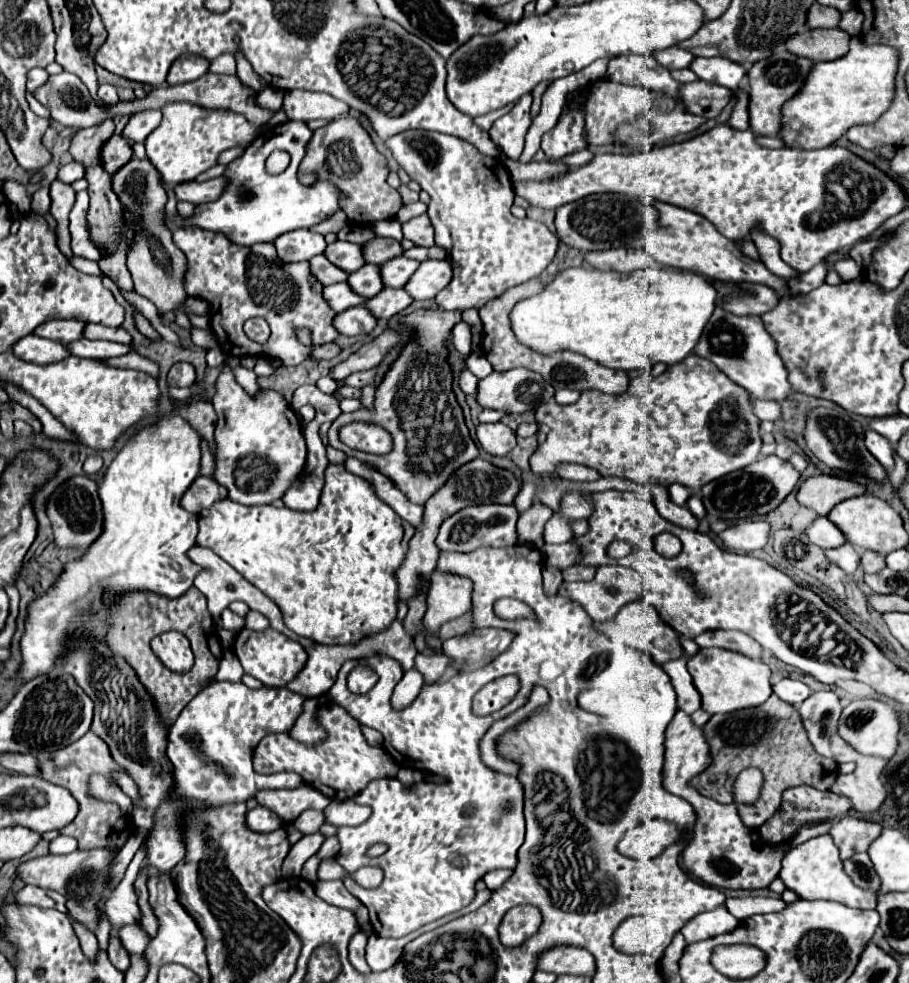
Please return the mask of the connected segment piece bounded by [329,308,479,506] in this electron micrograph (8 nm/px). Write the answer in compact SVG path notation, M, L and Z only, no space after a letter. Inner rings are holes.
M415 310L399 320L401 328L409 328L409 340L403 344L397 360L385 372L375 392L373 408L361 408L351 414L341 414L329 428L329 444L343 450L347 456L359 458L365 464L373 464L381 474L393 480L393 484L415 504L425 504L427 498L445 480L463 466L477 458L479 450L469 438L463 410L457 404L453 392L453 370L449 366L447 340L453 326L461 322L461 310ZM353 420L381 422L393 434L393 452L387 456L355 456L355 452L341 444L339 428Z

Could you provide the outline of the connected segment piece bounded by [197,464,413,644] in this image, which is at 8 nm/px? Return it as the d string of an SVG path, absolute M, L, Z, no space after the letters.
M329 464L325 470L325 486L321 492L321 500L313 512L295 512L289 508L273 508L273 506L243 506L243 504L237 504L225 498L225 500L215 502L211 508L199 512L197 544L213 550L219 558L223 558L229 566L233 566L247 582L257 586L261 592L265 592L265 596L269 596L279 606L285 626L293 630L295 634L311 638L319 644L359 644L361 640L369 636L385 632L391 626L391 622L397 618L397 582L395 582L393 572L403 562L405 552L407 552L407 542L411 540L411 536L413 536L413 526L401 520L385 502L381 502L365 480L361 480L359 476L353 476L339 464Z

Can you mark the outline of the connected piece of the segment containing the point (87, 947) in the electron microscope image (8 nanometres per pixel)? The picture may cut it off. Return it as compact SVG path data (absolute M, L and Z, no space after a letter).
M74 921L72 924L83 953L87 956L87 958L94 960L99 948L95 934L78 922Z

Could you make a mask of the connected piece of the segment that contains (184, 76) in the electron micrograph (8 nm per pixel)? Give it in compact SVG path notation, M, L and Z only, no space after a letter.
M195 54L195 56L187 56L187 58L177 58L169 70L167 76L167 84L183 84L183 82L191 82L201 78L203 74L209 72L209 60Z

